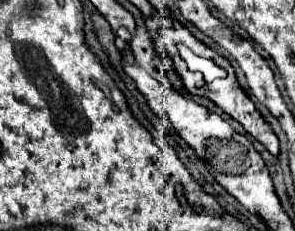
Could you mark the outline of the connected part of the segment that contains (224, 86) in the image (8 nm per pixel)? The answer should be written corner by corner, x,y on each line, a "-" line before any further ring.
228,67
228,77
218,83
216,93
198,93
198,97
206,97
212,103
216,103
224,113
228,113
232,119
242,123
246,131
258,139
272,155
278,155
278,139
270,125
262,119
262,115
256,111
252,99
242,91
234,77
234,69

